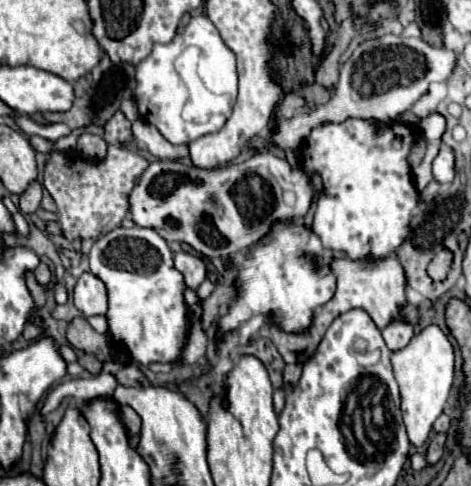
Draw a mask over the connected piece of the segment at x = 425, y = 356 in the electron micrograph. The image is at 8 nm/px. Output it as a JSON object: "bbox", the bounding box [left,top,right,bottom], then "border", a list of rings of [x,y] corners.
{"bbox":[391,325,453,447],"border":[[[437,325],[425,327],[413,335],[407,347],[391,353],[393,373],[401,389],[401,411],[407,427],[409,441],[419,447],[427,441],[433,431],[435,419],[443,413],[451,385],[453,385],[453,347],[445,333]]]}

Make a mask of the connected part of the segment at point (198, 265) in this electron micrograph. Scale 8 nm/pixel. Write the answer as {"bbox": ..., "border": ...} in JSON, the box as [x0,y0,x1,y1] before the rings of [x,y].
{"bbox":[175,251,207,289],"border":[[[185,251],[175,253],[175,267],[183,273],[185,283],[191,289],[197,289],[203,283],[203,279],[207,277],[205,261],[201,257],[195,257],[195,255],[185,253]]]}

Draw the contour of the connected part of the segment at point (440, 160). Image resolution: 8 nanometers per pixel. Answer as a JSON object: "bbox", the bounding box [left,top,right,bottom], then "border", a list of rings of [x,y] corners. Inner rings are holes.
{"bbox":[433,145,455,183],"border":[[[443,145],[439,155],[433,161],[433,179],[437,183],[451,183],[455,177],[455,157],[449,145]]]}

